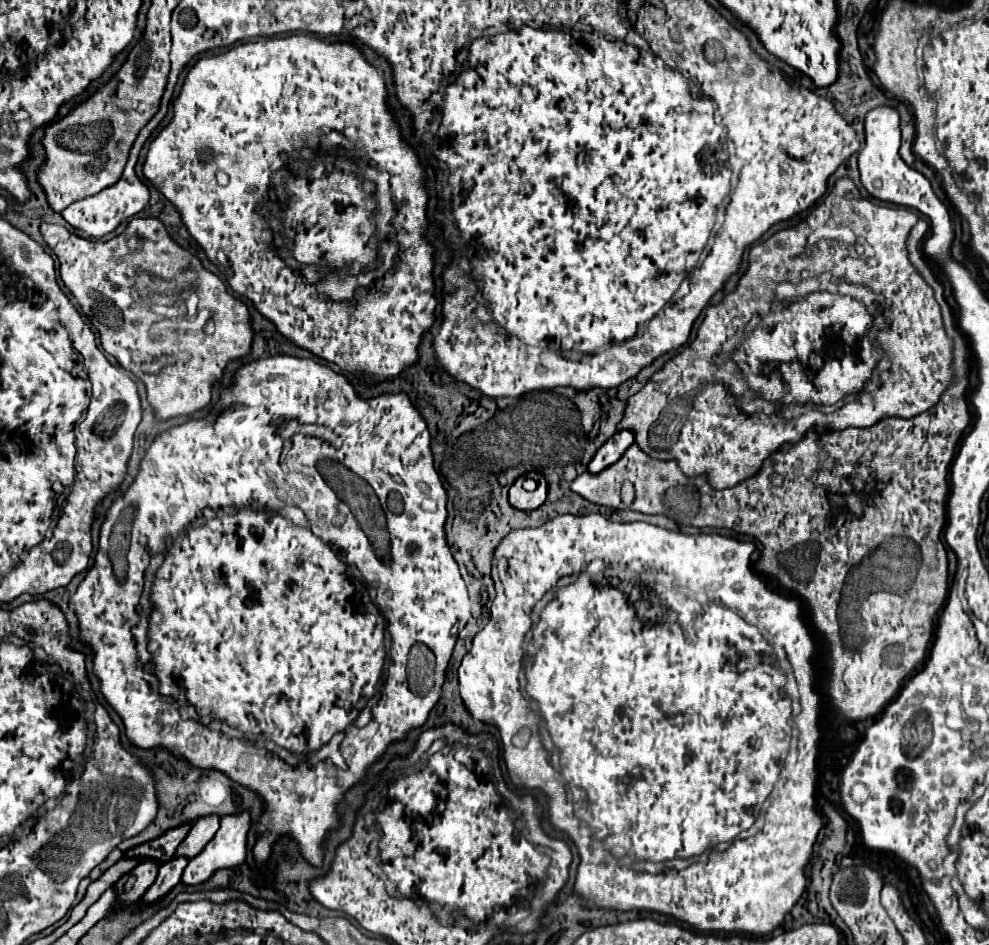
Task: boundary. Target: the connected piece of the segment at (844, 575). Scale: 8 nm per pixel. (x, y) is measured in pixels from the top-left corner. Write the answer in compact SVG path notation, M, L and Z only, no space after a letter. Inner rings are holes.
M919 219L917 225L909 231L909 237L907 237L907 251L909 251L909 261L915 265L915 269L921 273L921 277L925 279L925 283L935 291L935 299L937 303L941 305L941 315L943 315L943 325L945 325L945 331L949 335L949 339L953 341L953 379L951 379L951 385L943 391L941 399L931 407L927 409L925 413L919 413L911 419L903 419L903 417L885 417L883 421L877 421L875 425L871 427L849 427L849 429L843 429L843 431L823 431L823 433L817 433L815 429L809 429L801 441L797 441L795 445L789 445L785 443L779 451L775 451L769 459L765 459L763 467L759 473L755 473L755 477L749 477L747 481L741 481L739 485L735 487L729 487L729 489L713 489L709 483L707 483L707 477L699 475L699 477L687 477L679 463L677 461L659 461L659 459L653 459L651 455L647 455L637 443L633 443L621 457L617 463L609 465L609 467L615 467L617 471L611 471L609 467L605 467L601 473L619 473L619 469L623 469L619 473L619 479L631 479L635 483L635 491L637 491L637 497L635 497L635 507L629 505L629 509L633 511L641 511L641 513L651 513L651 515L667 515L671 519L675 519L679 525L693 525L693 527L717 527L717 529L731 529L739 535L749 535L753 539L757 539L761 545L763 545L763 551L761 551L761 557L757 561L757 569L775 581L775 585L779 585L781 589L787 589L791 593L795 593L795 597L803 599L805 605L807 605L807 611L809 611L809 621L813 623L815 627L815 633L819 639L823 639L825 643L825 651L827 651L827 669L825 669L825 679L821 681L821 691L827 699L831 699L831 717L833 719L841 719L841 721L863 721L863 719L871 719L875 715L879 715L885 705L899 693L901 685L911 677L911 673L925 661L927 657L927 651L929 651L929 645L931 645L931 639L933 639L933 633L935 633L935 621L939 617L939 611L941 607L945 605L945 599L947 599L947 593L949 593L949 561L947 561L947 551L945 551L945 545L941 541L941 531L945 527L945 505L947 505L947 497L949 497L949 481L947 481L947 473L949 473L949 467L951 467L951 459L955 457L955 449L965 433L965 429L969 427L971 423L971 411L969 411L969 405L965 401L965 389L967 389L967 377L969 377L969 357L971 357L971 351L969 351L969 345L967 345L967 339L963 337L961 329L957 327L953 315L951 315L951 309L949 305L945 303L945 297L943 297L943 285L937 281L927 257L923 255L921 251L921 241L927 233L929 225L925 219ZM773 473L781 473L783 475L783 485L781 487L775 487L771 485L769 477ZM843 477L855 477L855 481L851 481L851 489L847 489L847 481L843 481ZM871 487L877 487L877 495L871 497L869 501L865 501L865 515L861 519L851 519L851 517L839 517L833 525L829 525L827 521L827 513L831 511L831 507L827 505L827 501L823 501L823 489L843 489L843 493L851 493L851 491L871 491ZM851 571L853 571L853 583L851 583L851 589L849 591L849 597L843 595L845 593L845 587L847 587L847 581L851 577Z

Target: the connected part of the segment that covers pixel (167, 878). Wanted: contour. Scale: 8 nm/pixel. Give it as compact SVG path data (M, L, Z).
M175 857L173 861L167 861L165 865L161 865L159 869L159 875L155 879L155 883L147 889L147 893L143 895L143 901L145 903L153 903L157 901L159 897L163 897L165 893L169 893L181 879L185 867L187 867L189 859L187 857Z

